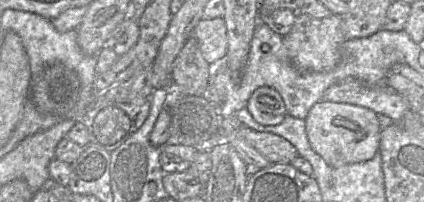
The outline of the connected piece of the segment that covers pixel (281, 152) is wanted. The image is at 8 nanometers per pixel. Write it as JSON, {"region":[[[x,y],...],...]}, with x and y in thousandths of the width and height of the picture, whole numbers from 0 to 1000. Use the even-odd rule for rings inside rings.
{"region":[[[521,614],[514,663],[521,683],[517,708],[542,708],[552,683],[571,678],[637,812],[679,812],[705,772],[696,723],[672,683],[644,658],[606,653],[573,614],[566,614],[547,658],[531,653]]]}

